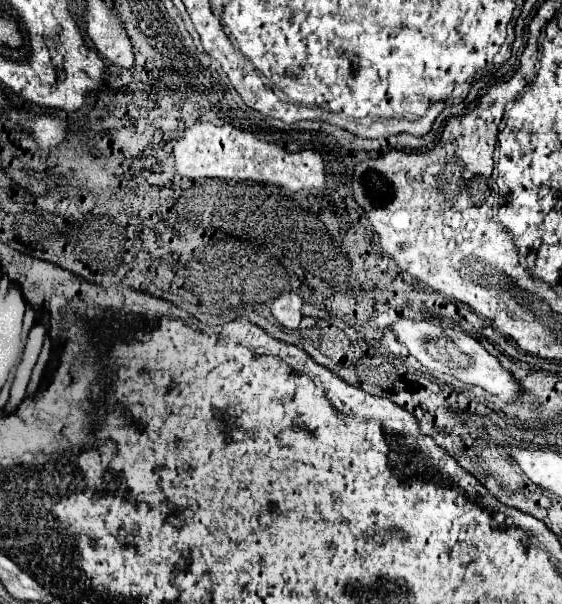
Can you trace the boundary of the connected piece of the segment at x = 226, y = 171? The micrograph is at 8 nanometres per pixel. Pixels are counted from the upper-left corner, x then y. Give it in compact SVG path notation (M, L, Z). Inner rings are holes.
M196 122L194 126L186 128L182 138L174 144L174 158L176 158L178 174L192 180L194 178L226 178L226 180L236 178L236 180L252 180L252 182L270 184L276 188L284 188L288 192L300 192L300 190L324 192L328 188L326 164L324 164L322 152L318 150L288 152L276 144L262 142L254 138L250 132L236 130L232 126L214 126L208 122ZM182 140L184 140L184 146L180 148L178 144L182 144Z

